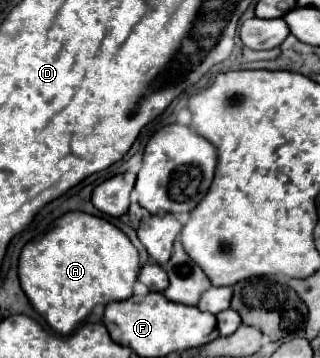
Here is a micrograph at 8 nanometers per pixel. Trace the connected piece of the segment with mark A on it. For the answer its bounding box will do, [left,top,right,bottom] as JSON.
[18,212,140,336]

